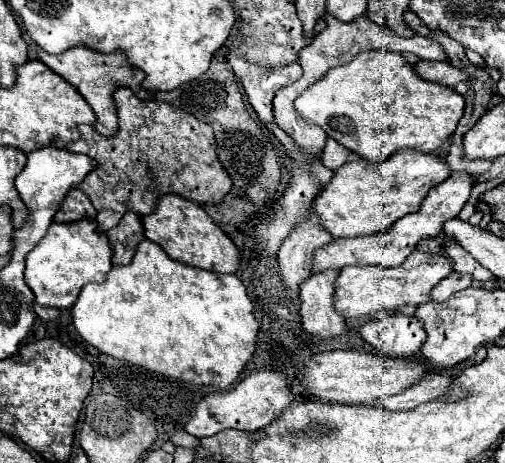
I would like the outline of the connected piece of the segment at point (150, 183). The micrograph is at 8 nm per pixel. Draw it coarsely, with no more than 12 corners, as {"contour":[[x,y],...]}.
{"contour":[[117,88],[119,130],[79,124],[69,152],[101,232],[163,194],[219,204],[213,128]]}

